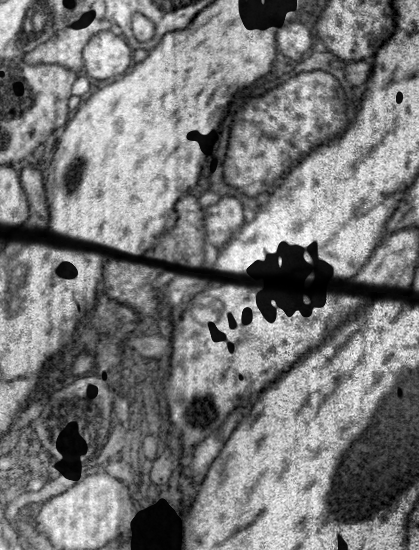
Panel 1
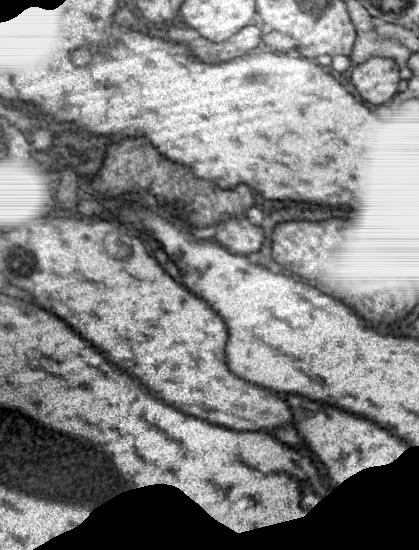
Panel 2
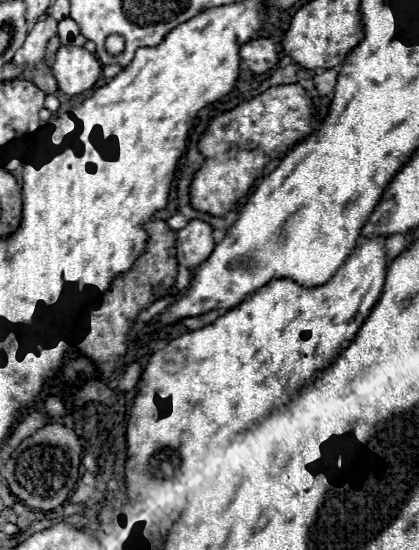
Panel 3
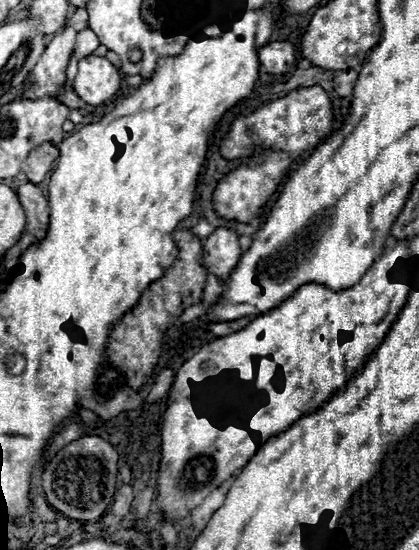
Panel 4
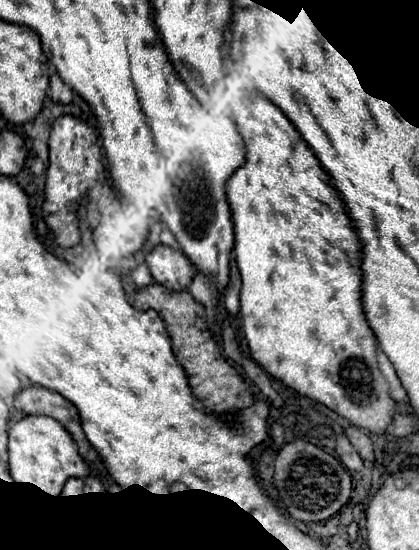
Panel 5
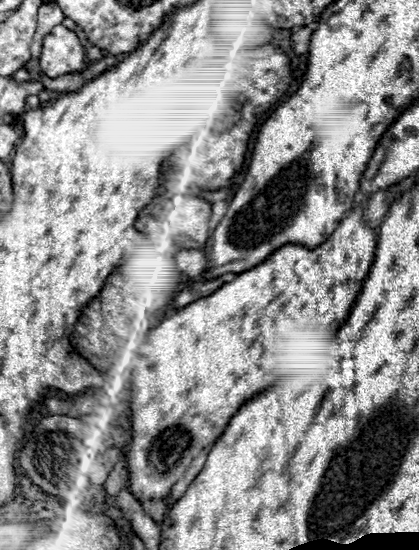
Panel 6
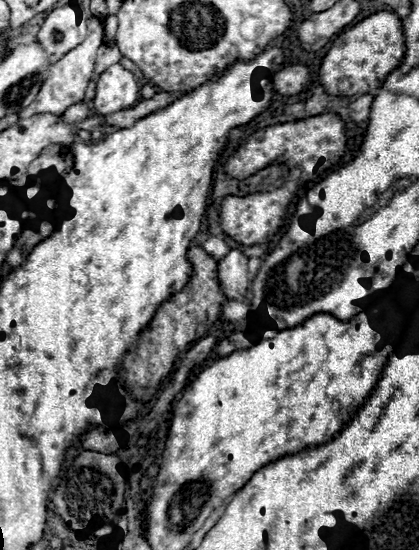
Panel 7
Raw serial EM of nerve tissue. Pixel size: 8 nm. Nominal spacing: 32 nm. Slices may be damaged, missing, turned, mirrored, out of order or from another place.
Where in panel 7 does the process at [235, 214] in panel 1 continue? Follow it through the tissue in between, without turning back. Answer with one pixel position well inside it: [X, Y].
[233, 271]

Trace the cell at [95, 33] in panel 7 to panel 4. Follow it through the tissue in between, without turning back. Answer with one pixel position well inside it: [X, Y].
[49, 73]

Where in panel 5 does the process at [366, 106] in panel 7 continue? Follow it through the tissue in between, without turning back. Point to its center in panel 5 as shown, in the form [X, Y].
[62, 92]

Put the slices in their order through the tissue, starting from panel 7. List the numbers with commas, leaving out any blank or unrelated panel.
7, 6, 5, 4, 3, 2, 1

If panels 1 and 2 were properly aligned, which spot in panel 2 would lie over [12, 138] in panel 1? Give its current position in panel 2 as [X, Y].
[279, 10]

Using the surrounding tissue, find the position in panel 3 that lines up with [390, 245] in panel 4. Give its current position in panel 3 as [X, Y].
[362, 246]

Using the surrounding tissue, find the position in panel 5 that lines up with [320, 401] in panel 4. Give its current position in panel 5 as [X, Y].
[352, 243]

